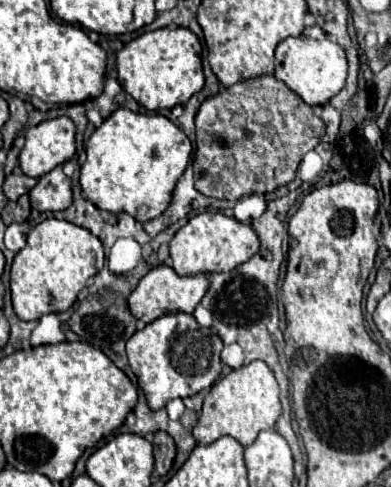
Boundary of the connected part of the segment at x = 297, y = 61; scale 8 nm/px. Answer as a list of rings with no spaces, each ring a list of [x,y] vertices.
[[[317,25],[307,27],[299,37],[287,37],[275,49],[275,77],[295,91],[307,105],[325,105],[345,87],[347,59],[339,43],[333,43]]]

